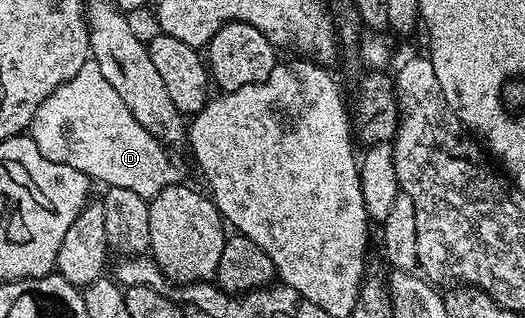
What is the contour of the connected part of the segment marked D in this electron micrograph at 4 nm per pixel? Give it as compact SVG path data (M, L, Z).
M91 59L87 60L85 67L81 67L81 71L77 71L77 75L73 75L73 79L61 83L61 87L57 87L57 91L53 91L53 95L49 95L45 103L41 103L41 107L37 107L29 126L29 135L33 143L37 143L37 151L41 151L45 159L77 167L77 171L91 178L92 182L104 181L104 186L107 187L126 187L136 195L152 199L163 188L180 180L179 169L171 162L171 157L167 154L170 152L163 142L149 135L149 131L145 131L145 127L141 127L141 123L133 119L133 111L125 107L121 95L113 91L109 79L101 75L101 67L97 67Z

